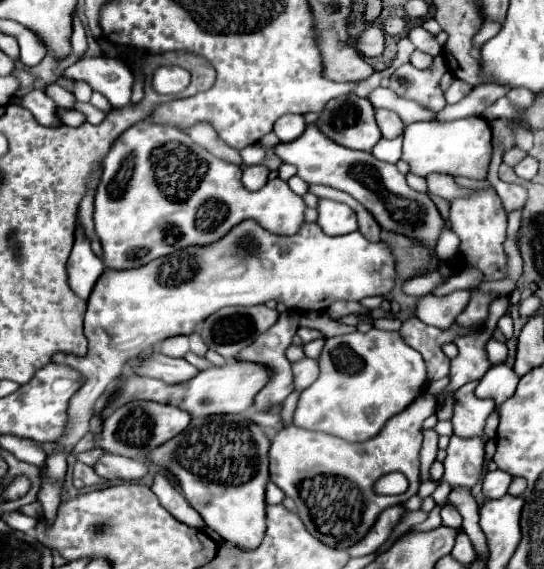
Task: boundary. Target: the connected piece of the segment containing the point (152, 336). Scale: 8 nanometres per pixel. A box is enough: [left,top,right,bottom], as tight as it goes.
[52,221,397,451]

